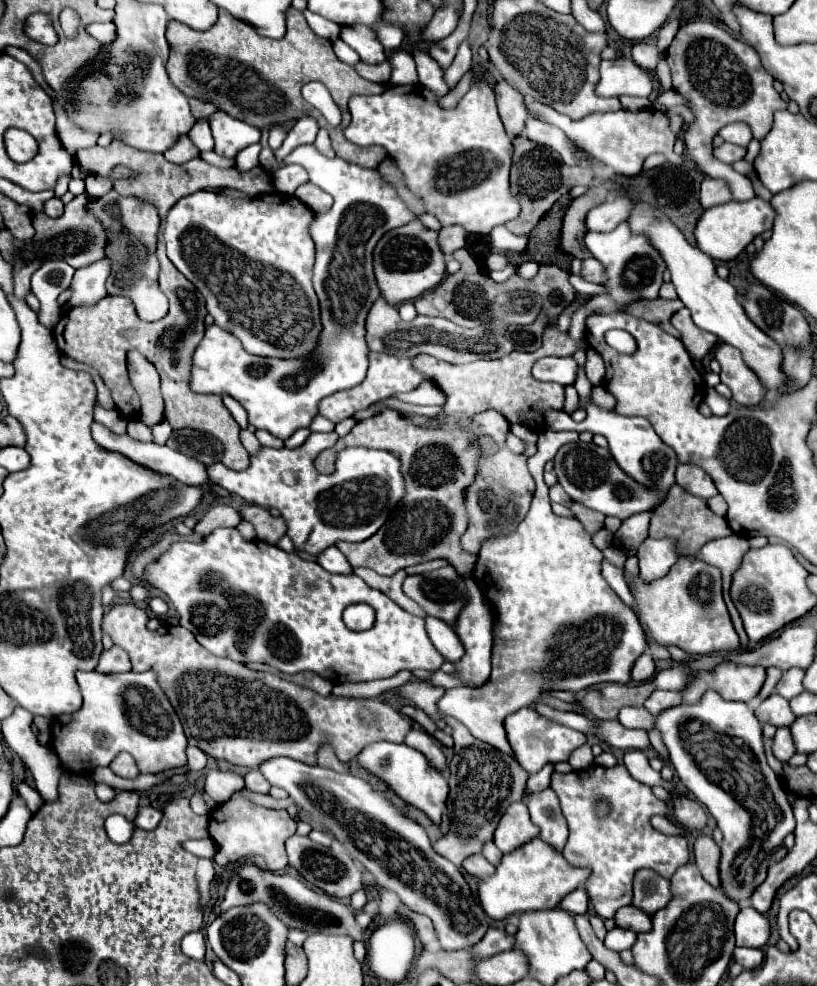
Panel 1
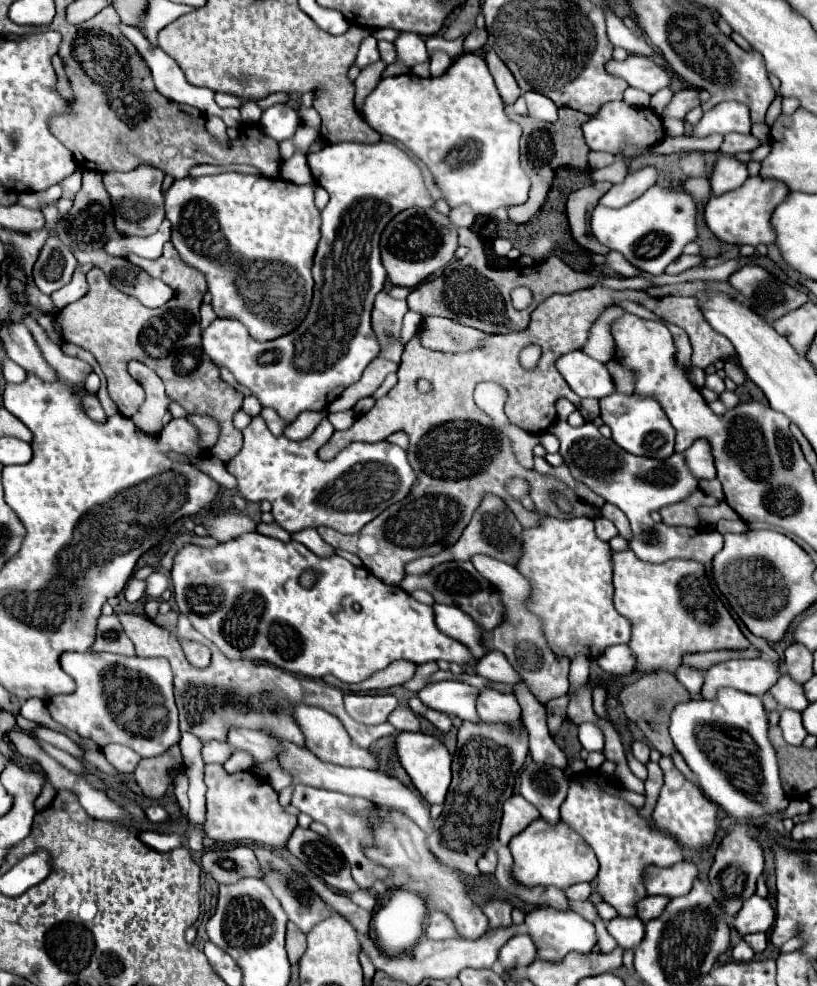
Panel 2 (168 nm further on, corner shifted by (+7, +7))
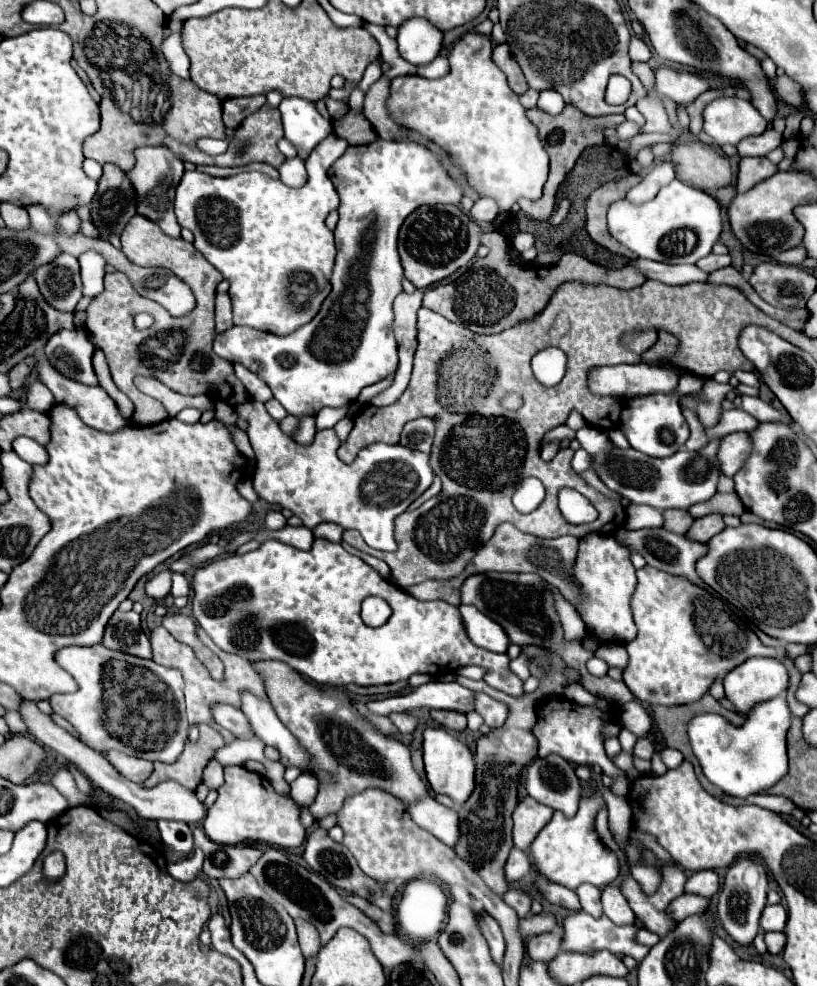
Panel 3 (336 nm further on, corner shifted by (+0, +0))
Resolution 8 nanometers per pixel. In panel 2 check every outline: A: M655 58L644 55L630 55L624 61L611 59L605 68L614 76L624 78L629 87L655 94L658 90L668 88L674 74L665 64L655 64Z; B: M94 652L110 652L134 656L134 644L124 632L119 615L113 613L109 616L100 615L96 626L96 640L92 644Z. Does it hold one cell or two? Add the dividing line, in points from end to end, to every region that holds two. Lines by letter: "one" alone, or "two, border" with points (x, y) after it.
A: one
B: one

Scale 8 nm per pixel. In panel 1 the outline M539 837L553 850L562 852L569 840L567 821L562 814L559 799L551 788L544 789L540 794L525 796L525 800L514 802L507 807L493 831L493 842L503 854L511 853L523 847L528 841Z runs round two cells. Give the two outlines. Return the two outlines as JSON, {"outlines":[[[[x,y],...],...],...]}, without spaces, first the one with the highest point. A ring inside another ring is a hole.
{"outlines":[[[[547,788],[540,794],[525,796],[525,802],[532,823],[538,827],[539,838],[553,850],[562,852],[569,840],[569,830],[556,793]]],[[[525,800],[508,806],[493,831],[493,842],[503,854],[523,847],[536,837],[539,837],[539,830],[532,823]]]]}

